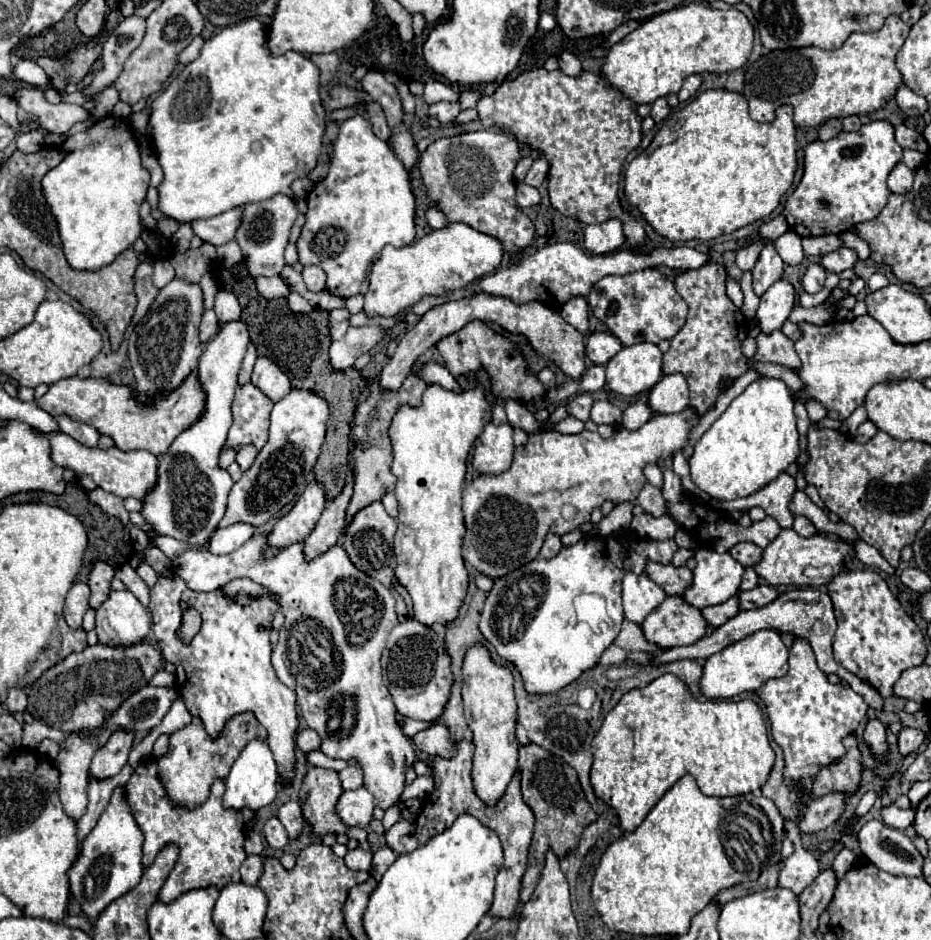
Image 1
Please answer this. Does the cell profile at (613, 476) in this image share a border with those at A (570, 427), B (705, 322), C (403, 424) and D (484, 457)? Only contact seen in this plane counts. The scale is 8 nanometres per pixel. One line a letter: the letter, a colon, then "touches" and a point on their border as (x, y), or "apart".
A: touches (566, 433)
B: touches (695, 408)
C: touches (464, 526)
D: touches (505, 470)

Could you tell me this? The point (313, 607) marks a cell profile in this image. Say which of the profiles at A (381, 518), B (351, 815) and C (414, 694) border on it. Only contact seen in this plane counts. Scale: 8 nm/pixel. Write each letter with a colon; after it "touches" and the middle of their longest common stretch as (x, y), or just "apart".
A: touches (360, 569)
B: touches (371, 795)
C: touches (382, 673)

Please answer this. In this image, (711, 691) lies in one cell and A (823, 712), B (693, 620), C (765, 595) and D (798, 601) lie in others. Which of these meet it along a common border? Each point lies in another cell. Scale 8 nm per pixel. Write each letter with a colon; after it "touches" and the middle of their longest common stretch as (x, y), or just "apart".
A: touches (776, 677)
B: apart
C: apart
D: touches (741, 639)

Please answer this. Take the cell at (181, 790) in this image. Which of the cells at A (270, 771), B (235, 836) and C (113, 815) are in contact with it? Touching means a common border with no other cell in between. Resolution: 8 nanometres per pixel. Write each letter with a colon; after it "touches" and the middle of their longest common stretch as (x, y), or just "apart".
A: touches (239, 754)
B: touches (180, 805)
C: apart

